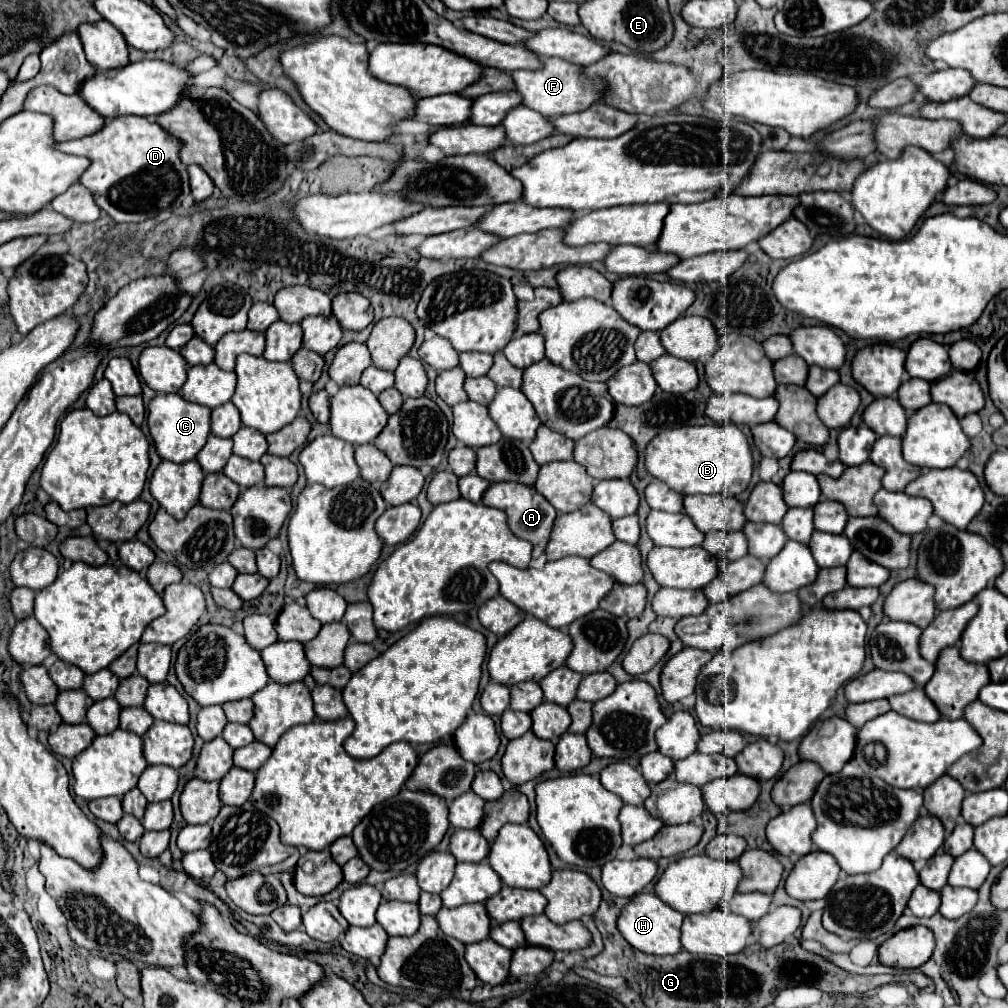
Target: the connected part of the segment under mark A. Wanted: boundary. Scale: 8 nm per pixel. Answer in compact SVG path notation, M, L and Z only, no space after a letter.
M496 482L496 484L488 486L488 490L482 496L482 502L486 506L500 508L500 510L504 510L508 514L510 530L516 536L532 542L534 558L538 558L544 552L544 548L548 544L548 538L550 538L552 524L556 520L556 510L554 510L554 506L548 500L544 500L544 496L540 496L536 492L536 488L526 486L526 484L516 484L516 482Z

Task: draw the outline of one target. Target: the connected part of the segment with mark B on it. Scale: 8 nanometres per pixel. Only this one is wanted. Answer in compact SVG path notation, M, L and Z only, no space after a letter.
M734 424L684 426L660 432L646 448L648 472L672 490L688 494L732 494L744 492L752 480L752 450L744 432Z

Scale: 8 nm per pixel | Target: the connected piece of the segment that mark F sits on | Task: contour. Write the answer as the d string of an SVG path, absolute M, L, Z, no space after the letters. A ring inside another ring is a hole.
M540 58L542 66L538 70L514 70L510 76L514 80L516 92L522 96L522 104L530 110L536 110L544 118L554 118L560 114L572 114L588 108L592 102L596 102L596 92L580 80L580 66L568 64L560 58Z

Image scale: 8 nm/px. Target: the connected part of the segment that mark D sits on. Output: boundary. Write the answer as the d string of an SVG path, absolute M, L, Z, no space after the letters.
M116 116L112 120L108 118L102 130L78 140L58 142L54 144L54 148L66 154L86 156L90 160L90 166L80 176L80 184L92 192L94 202L116 222L142 222L154 218L158 212L176 206L184 196L190 194L188 172L178 158L180 140L174 140L168 132L164 132L156 122L148 118L142 116Z

